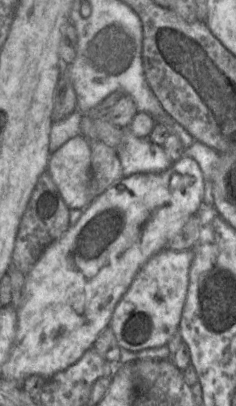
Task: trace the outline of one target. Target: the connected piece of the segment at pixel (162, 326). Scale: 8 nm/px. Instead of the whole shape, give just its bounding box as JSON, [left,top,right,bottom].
[109,248,193,351]

